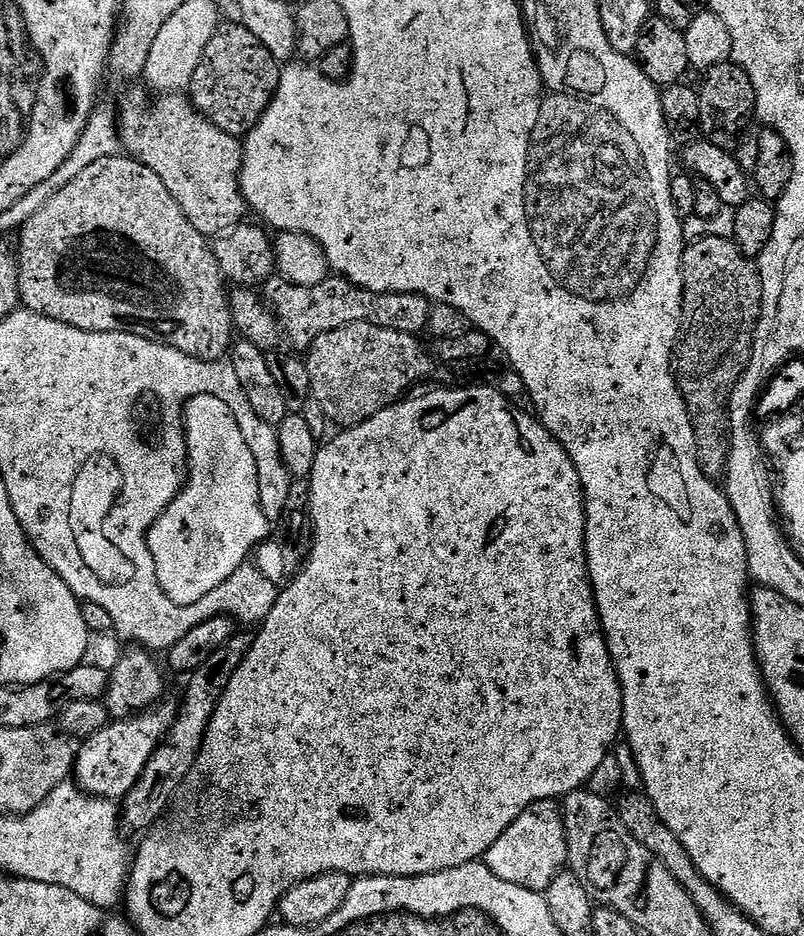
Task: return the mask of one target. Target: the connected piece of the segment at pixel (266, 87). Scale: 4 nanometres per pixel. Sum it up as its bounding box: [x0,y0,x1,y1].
[190,26,282,138]

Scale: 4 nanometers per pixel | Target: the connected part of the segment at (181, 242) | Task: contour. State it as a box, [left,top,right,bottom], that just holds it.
[18,154,234,361]

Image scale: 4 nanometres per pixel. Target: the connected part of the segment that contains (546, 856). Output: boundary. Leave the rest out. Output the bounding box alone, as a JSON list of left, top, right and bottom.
[484,800,567,894]

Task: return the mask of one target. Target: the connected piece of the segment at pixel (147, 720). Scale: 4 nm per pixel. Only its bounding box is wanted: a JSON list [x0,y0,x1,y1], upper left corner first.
[75,702,177,802]

